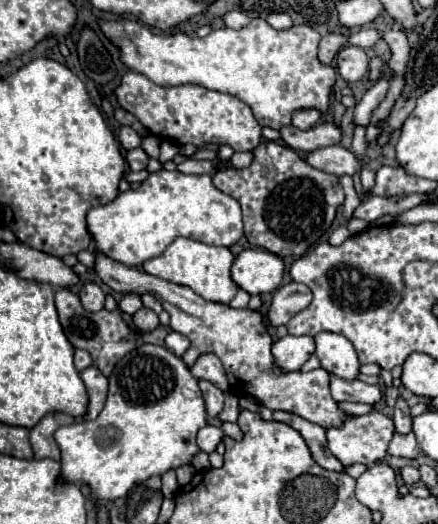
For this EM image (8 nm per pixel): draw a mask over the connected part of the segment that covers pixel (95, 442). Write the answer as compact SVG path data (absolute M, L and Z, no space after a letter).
M142 343L114 365L108 401L102 413L94 421L76 421L54 433L54 439L62 451L62 479L68 483L88 483L96 499L114 501L120 495L126 495L136 483L142 483L152 475L164 475L170 469L192 463L192 459L200 453L196 435L206 423L206 407L198 379L192 377L182 357L162 345Z

